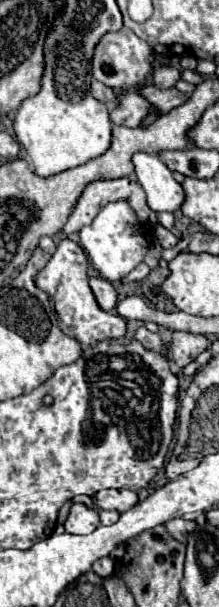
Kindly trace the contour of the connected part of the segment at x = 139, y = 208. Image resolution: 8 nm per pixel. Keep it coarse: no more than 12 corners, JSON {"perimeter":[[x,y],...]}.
{"perimeter":[[130,178],[98,180],[84,188],[62,232],[78,232],[108,204],[128,196],[150,226],[156,214]]}

